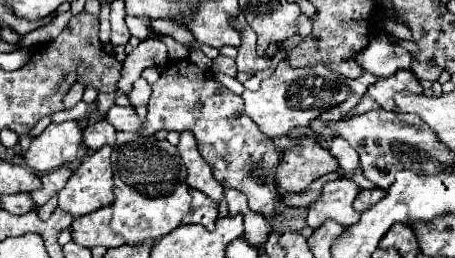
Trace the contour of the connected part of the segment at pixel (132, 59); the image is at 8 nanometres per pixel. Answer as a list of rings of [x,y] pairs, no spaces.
[[[162,39],[140,41],[140,45],[136,49],[132,49],[132,53],[128,53],[128,57],[124,61],[118,89],[122,89],[124,93],[130,93],[132,83],[142,75],[142,71],[148,67],[160,65],[162,59],[166,59],[166,45]]]

